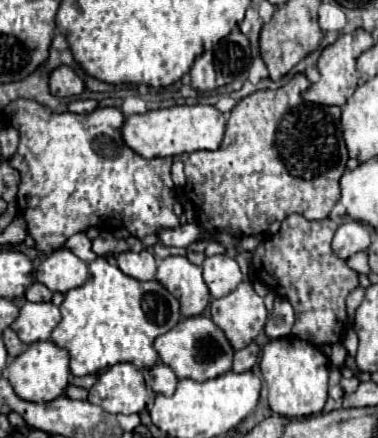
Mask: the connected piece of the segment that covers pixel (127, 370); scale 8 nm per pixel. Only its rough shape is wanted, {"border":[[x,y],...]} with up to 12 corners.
{"border":[[133,364],[111,366],[89,402],[111,414],[139,414],[153,391]]}

